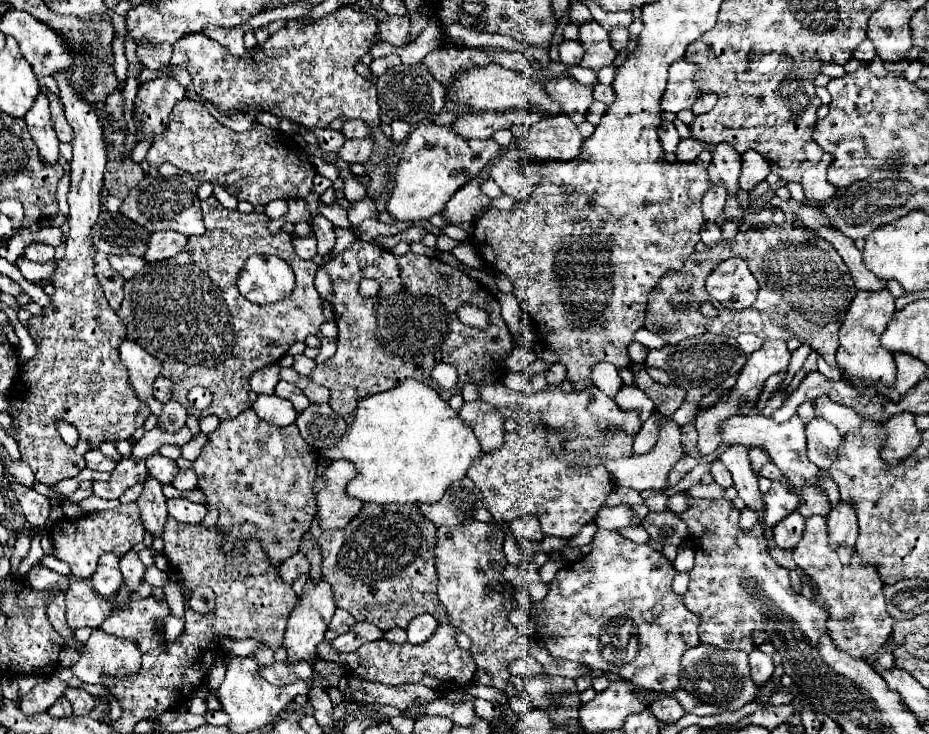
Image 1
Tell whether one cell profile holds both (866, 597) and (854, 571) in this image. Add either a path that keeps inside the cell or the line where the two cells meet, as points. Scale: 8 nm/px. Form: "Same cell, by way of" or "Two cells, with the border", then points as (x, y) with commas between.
Same cell, by way of (855, 585)

